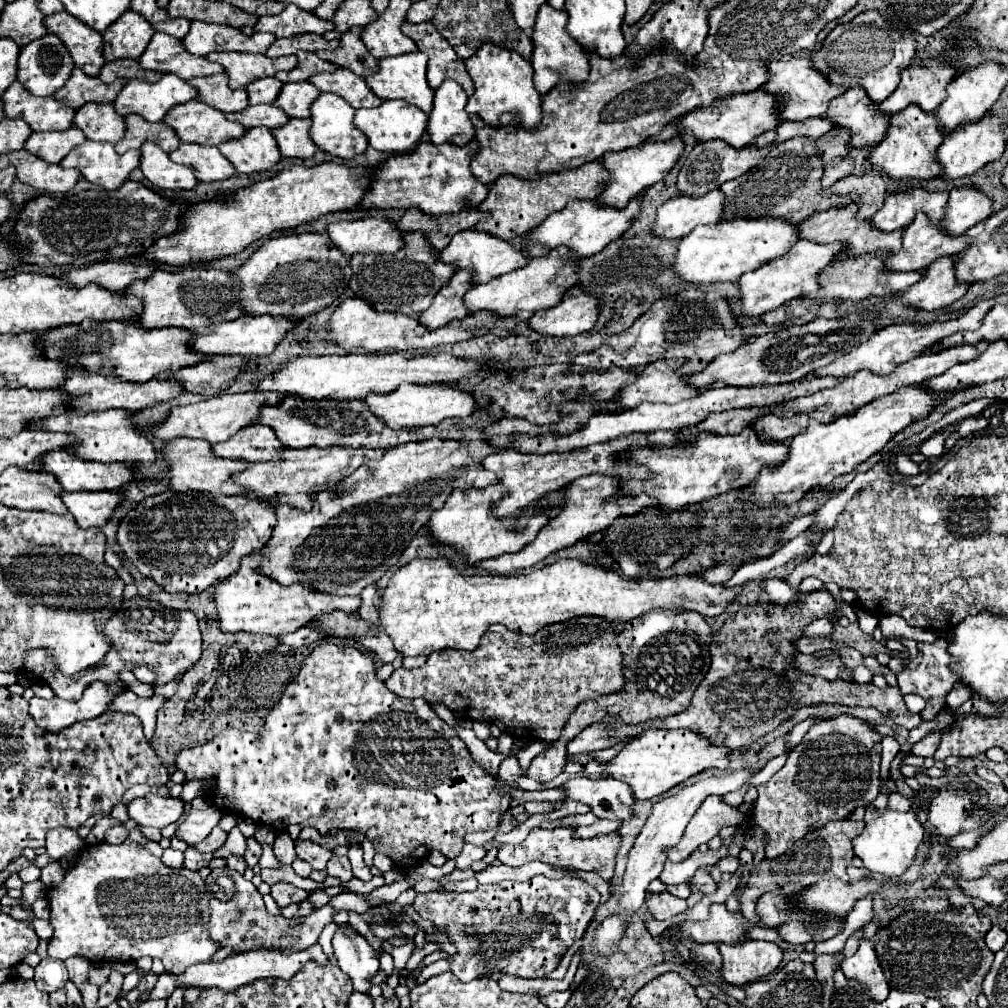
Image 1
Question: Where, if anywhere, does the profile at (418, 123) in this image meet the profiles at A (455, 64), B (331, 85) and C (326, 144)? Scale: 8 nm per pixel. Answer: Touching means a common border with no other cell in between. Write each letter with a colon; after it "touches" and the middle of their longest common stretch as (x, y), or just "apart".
A: apart
B: touches (370, 107)
C: touches (360, 129)

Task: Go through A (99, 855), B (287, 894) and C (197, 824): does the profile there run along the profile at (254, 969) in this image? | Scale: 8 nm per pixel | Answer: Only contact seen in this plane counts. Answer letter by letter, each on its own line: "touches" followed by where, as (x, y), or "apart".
A: touches (194, 964)
B: apart
C: apart

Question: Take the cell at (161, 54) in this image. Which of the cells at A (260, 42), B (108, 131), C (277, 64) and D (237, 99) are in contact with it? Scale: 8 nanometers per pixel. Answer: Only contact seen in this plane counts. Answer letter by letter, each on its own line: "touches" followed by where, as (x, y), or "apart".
A: touches (190, 52)
B: apart
C: touches (216, 61)
D: touches (205, 76)

